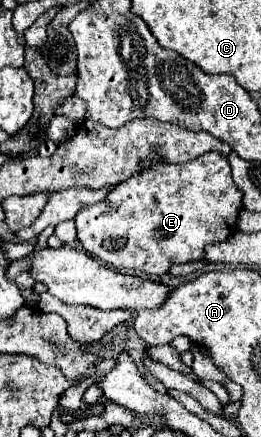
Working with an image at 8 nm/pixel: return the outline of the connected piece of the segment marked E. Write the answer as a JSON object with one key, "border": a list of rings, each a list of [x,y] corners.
{"border":[[[213,151],[189,163],[153,165],[117,185],[101,203],[75,217],[83,251],[115,269],[165,275],[175,263],[197,261],[205,243],[225,241],[237,231],[241,191],[233,185],[231,165]]]}

